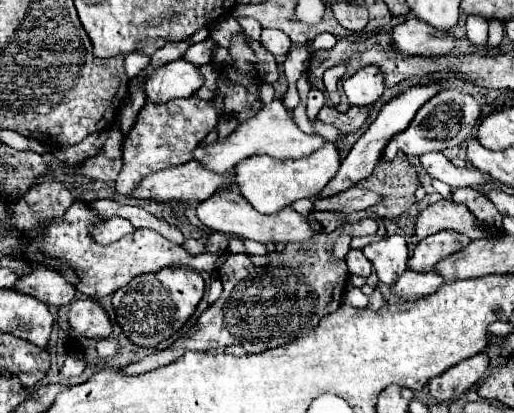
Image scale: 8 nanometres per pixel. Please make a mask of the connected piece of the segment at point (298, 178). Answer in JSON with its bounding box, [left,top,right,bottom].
[234,143,340,213]

